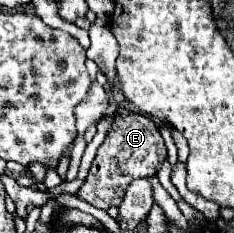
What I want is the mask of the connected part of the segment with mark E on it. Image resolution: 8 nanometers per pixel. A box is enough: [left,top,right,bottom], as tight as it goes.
[77,112,167,210]

